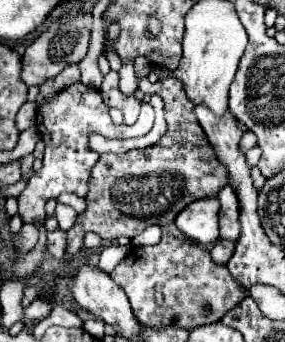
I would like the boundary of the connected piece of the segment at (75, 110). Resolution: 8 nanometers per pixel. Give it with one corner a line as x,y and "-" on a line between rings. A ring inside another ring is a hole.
76,83
64,91
60,91
52,101
42,105
36,115
36,127
40,131
42,141
46,143
44,163
34,177
30,177
26,189
18,197
20,219
24,223
32,223
36,227
44,227
46,219
46,201
56,199
60,193
74,193
78,197
88,195
88,181
94,163
98,161
98,153
88,149
88,135
100,133
102,137
142,137
152,129
154,113
152,105
144,103
140,111
140,119
132,125
114,125
109,115
109,108
104,103
99,90

